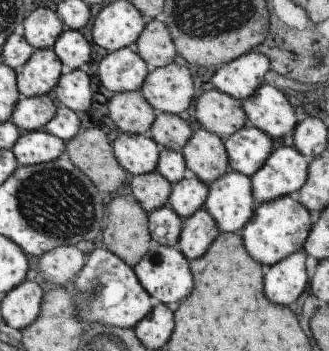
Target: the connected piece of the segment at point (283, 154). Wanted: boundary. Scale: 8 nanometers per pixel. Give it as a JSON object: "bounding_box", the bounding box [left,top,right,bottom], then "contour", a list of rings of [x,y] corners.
{"bounding_box":[250,147,310,205],"contour":[[[276,147],[264,166],[250,176],[255,205],[298,192],[308,178],[310,161],[294,147]]]}

